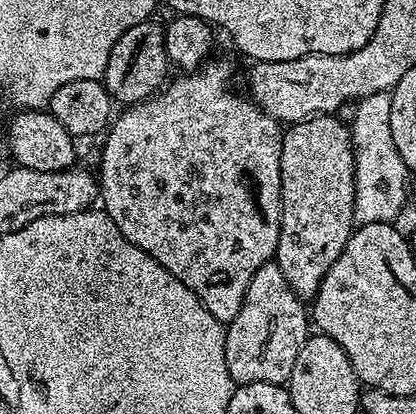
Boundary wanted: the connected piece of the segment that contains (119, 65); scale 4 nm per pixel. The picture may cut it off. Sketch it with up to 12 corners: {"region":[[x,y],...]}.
{"region":[[165,25],[119,35],[103,84],[128,107],[166,84]]}

